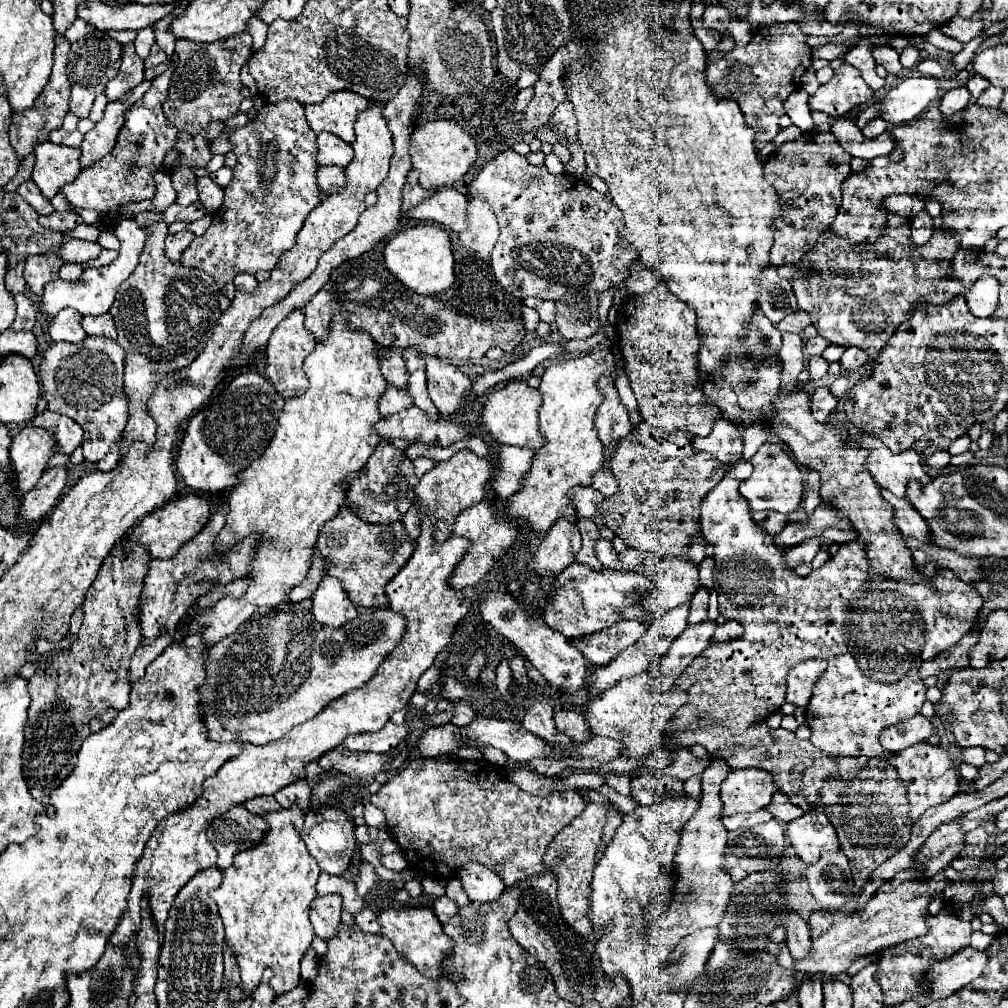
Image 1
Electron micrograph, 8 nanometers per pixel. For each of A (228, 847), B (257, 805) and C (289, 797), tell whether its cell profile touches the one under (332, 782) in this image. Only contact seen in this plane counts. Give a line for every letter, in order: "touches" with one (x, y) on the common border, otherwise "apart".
A: touches (253, 845)
B: touches (270, 812)
C: touches (298, 804)

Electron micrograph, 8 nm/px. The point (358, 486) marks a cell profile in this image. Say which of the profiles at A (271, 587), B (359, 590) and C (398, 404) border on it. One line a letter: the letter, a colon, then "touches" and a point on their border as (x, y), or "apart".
A: touches (366, 465)
B: touches (369, 521)
C: apart

